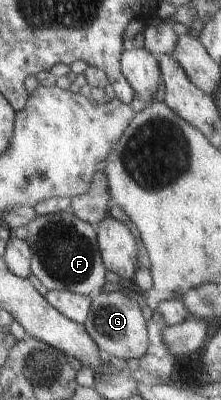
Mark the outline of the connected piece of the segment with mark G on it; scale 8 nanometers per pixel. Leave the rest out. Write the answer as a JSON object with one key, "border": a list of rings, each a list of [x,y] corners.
{"border":[[[121,292],[94,294],[91,309],[83,323],[95,345],[105,355],[119,359],[139,359],[149,347],[148,327],[143,318],[140,299],[128,298]]]}

